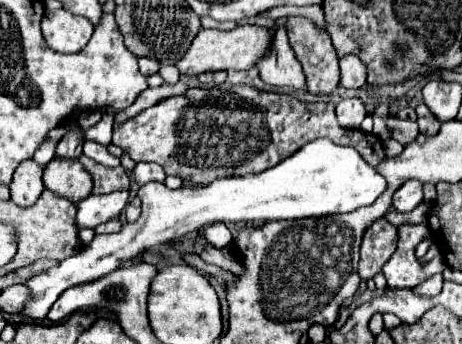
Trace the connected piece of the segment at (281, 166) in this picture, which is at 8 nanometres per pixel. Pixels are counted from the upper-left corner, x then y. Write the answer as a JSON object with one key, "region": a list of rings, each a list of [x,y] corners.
{"region":[[[317,138],[285,158],[277,166],[247,176],[219,178],[207,186],[185,184],[169,190],[165,184],[149,182],[141,186],[141,216],[137,222],[127,222],[117,234],[97,234],[89,246],[43,274],[31,276],[25,286],[29,298],[19,316],[21,322],[41,322],[53,302],[71,286],[95,282],[153,246],[181,240],[191,232],[199,232],[215,222],[243,222],[255,224],[265,220],[299,220],[311,216],[343,214],[363,206],[371,206],[385,190],[385,178],[369,166],[361,154],[349,146],[337,146],[329,138]]]}

